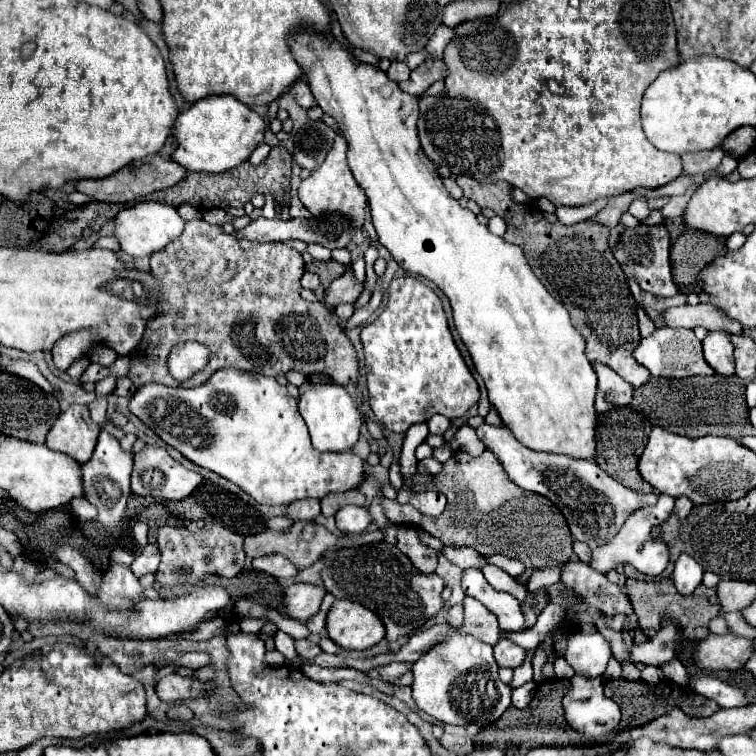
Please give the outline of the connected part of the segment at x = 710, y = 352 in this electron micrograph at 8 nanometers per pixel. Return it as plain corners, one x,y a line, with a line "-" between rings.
725,331
709,333
703,339
703,355
707,363
715,369
719,375
733,375
735,363
733,363
733,345
729,343
729,335

